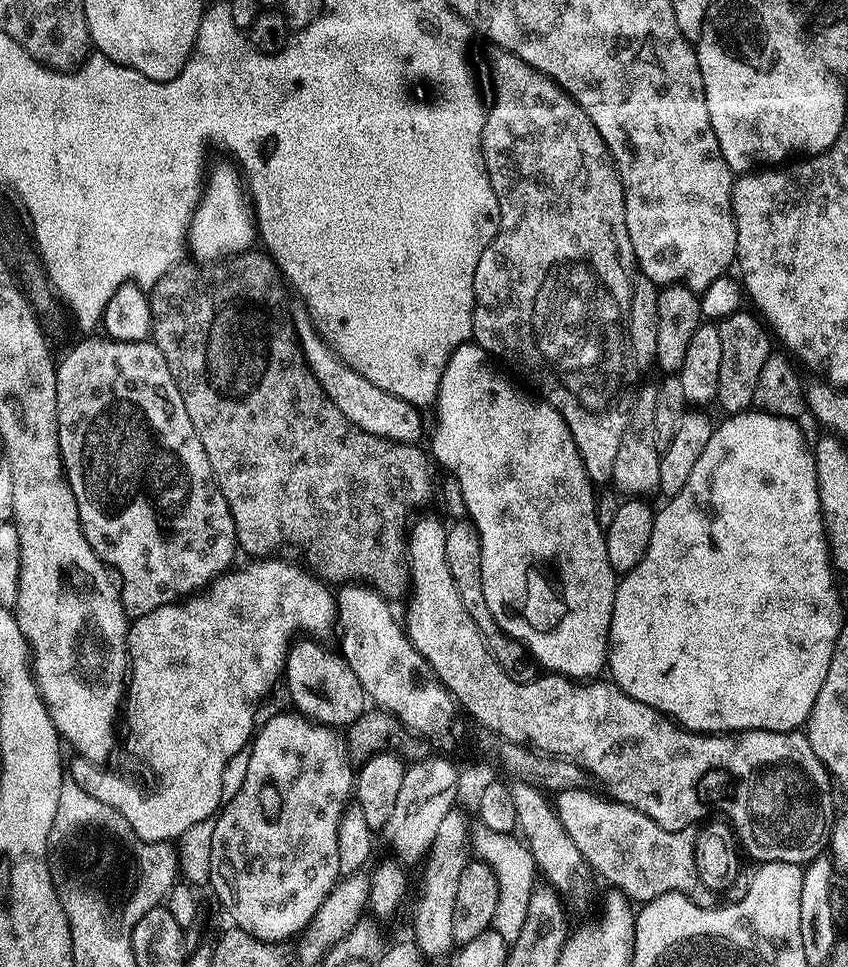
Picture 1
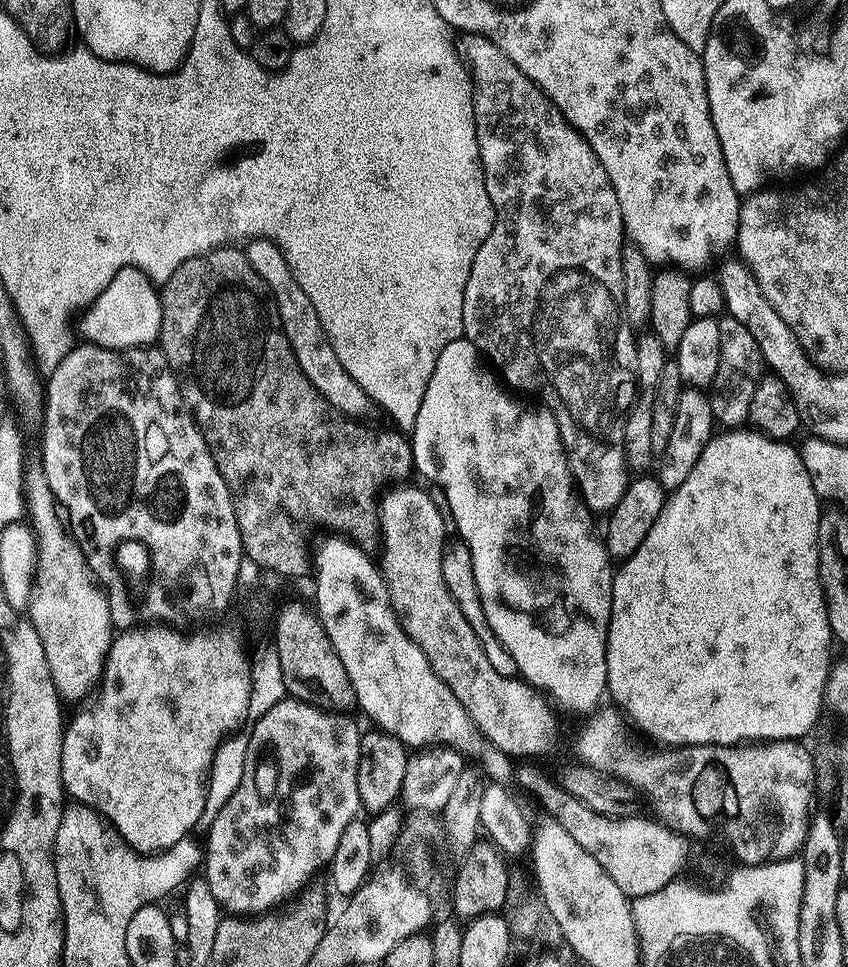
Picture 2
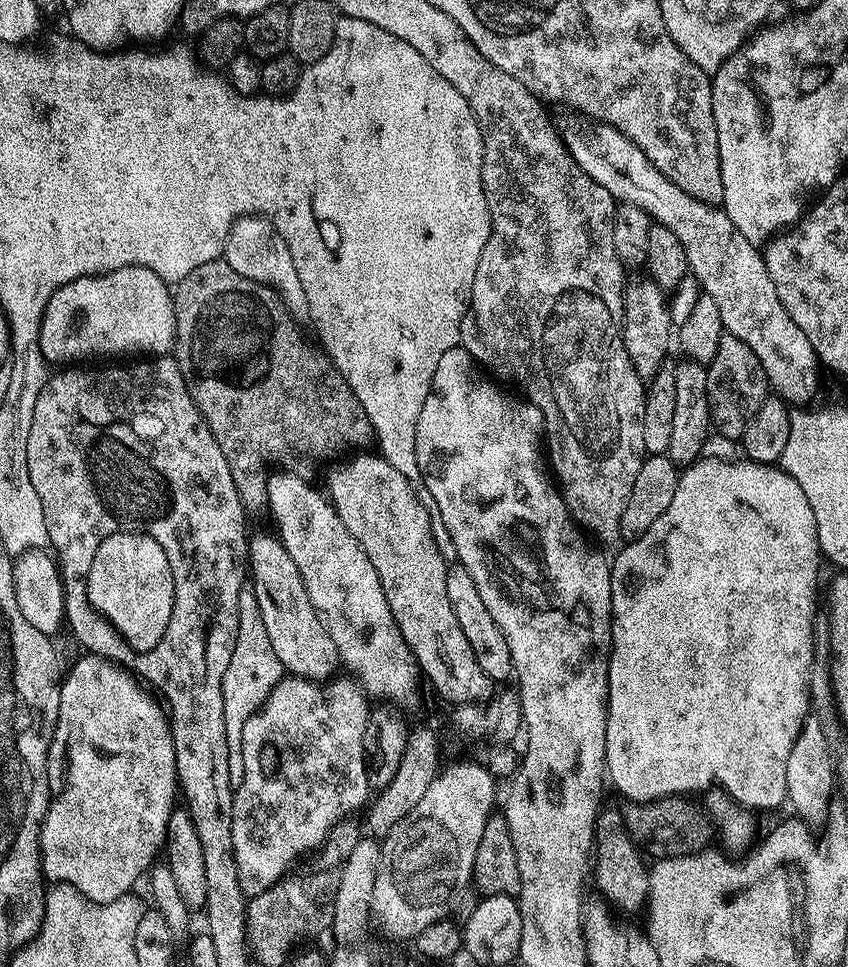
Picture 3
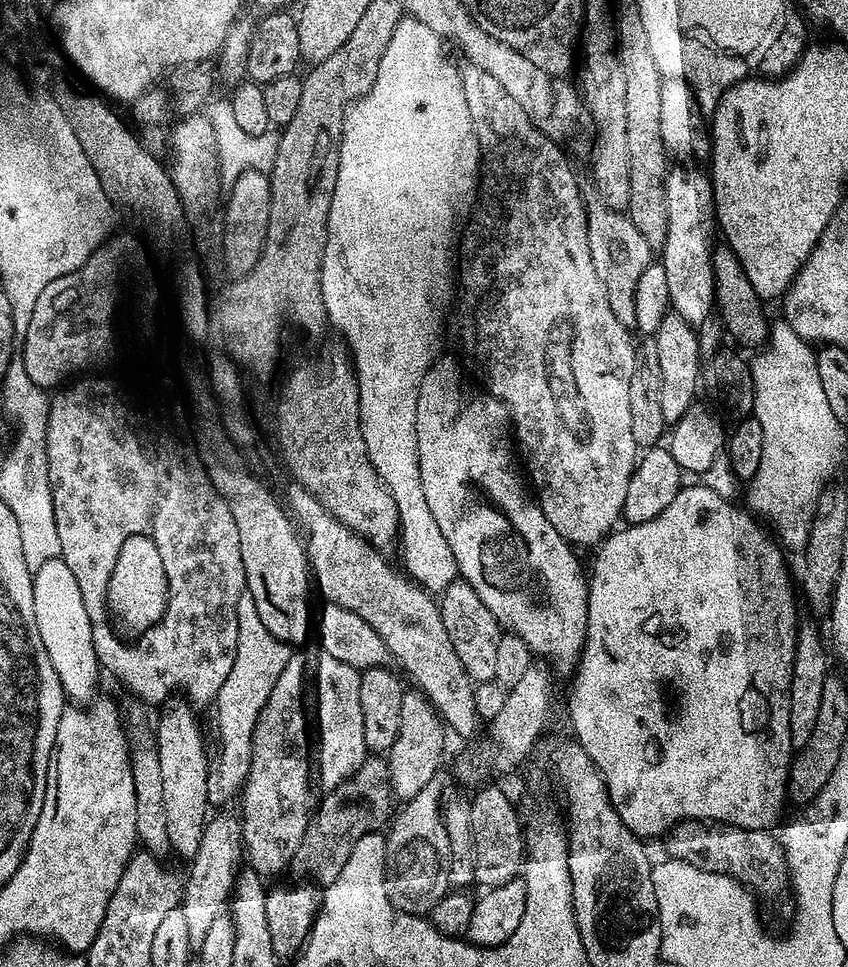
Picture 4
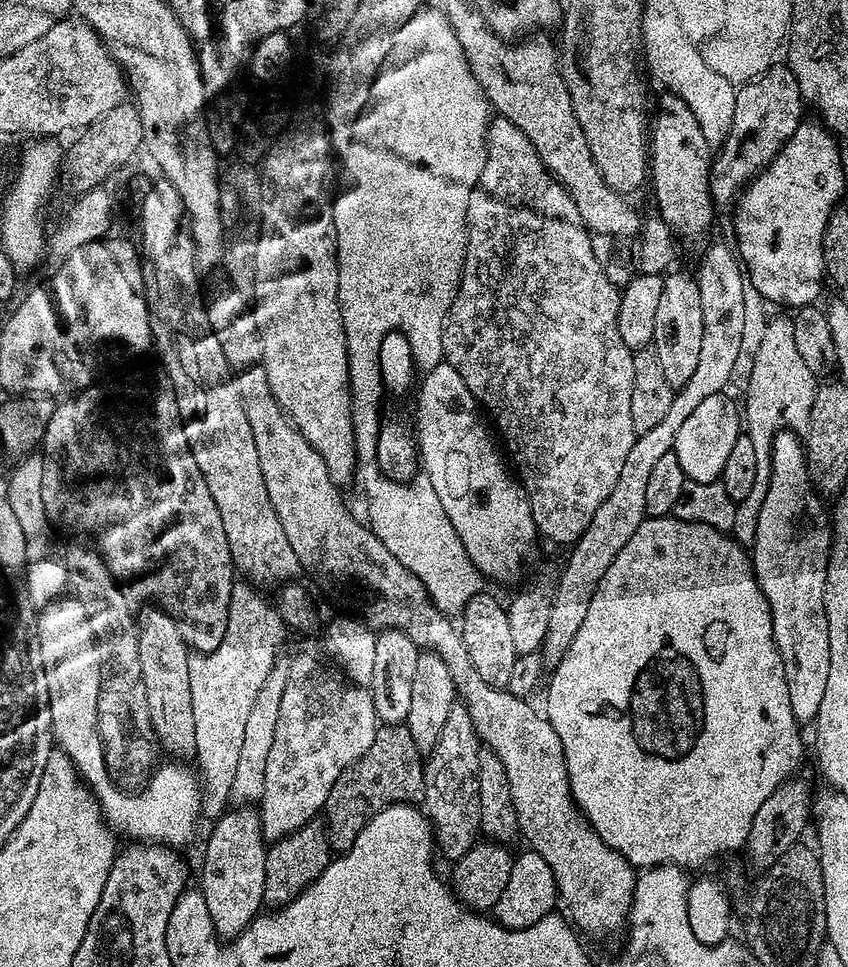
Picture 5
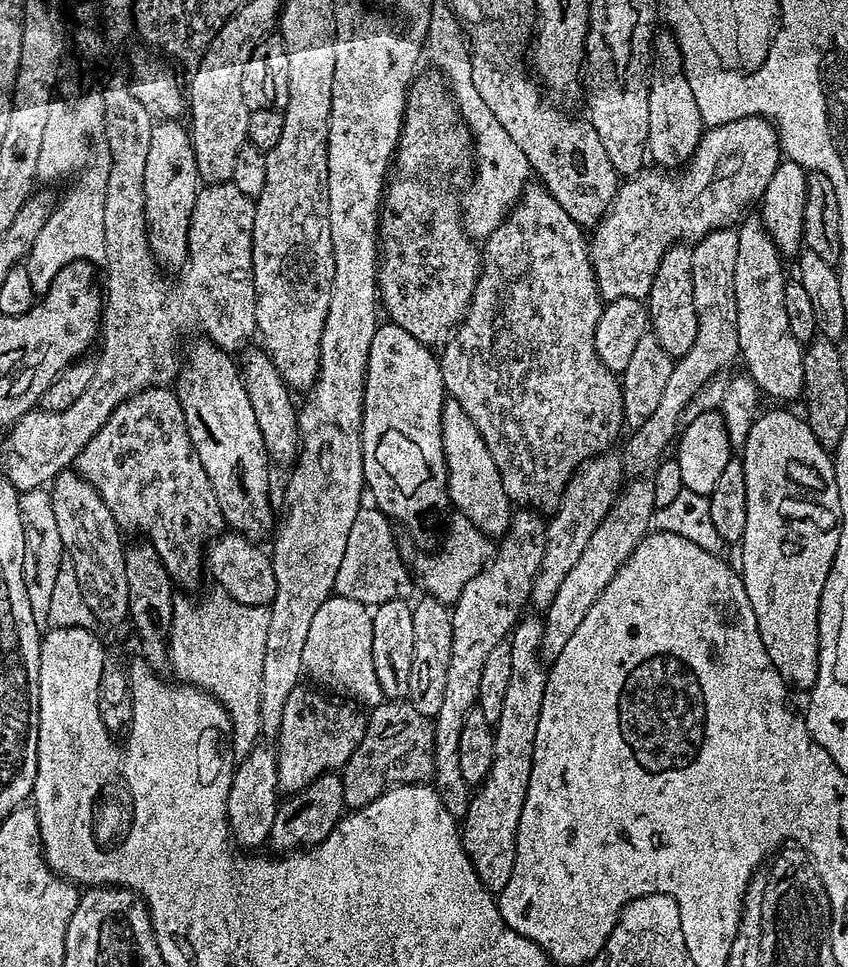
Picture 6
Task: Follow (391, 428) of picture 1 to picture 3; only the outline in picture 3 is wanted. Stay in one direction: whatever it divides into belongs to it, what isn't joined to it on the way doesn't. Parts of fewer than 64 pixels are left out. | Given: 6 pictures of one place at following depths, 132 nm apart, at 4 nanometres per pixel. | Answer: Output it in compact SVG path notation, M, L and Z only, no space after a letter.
M255 214L237 218L226 234L222 258L230 266L230 270L234 270L234 274L242 274L242 278L273 288L293 317L307 317L308 303L302 290L302 281L298 279L298 270L294 270L294 258L290 258L290 250L283 238L276 233L271 220Z

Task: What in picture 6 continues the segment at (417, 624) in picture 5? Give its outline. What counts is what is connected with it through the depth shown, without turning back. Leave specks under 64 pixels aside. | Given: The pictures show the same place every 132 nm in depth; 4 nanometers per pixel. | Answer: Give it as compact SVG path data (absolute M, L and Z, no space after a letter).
M263 347L243 349L244 361L238 367L244 377L246 394L250 398L250 407L254 410L254 419L258 422L258 430L262 430L264 449L268 451L269 461L291 465L300 451L300 418L297 405L292 405L293 393L289 385L278 374L271 356Z

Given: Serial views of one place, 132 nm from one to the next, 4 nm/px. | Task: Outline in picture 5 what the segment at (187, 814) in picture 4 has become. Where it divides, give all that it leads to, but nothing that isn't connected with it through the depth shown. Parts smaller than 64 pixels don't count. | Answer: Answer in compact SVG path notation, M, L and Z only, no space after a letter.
M163 610L155 611L144 617L141 615L138 620L138 659L142 661L142 682L146 682L146 699L150 702L150 722L156 731L159 747L172 755L169 757L192 758L196 755L197 744L194 740L194 701L190 698L190 649L174 617Z

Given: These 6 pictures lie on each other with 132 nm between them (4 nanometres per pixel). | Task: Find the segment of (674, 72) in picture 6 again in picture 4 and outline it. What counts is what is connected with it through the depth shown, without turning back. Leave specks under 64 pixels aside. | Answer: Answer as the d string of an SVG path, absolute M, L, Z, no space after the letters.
M673 167L666 178L666 204L670 209L670 222L662 249L664 287L668 289L671 311L700 330L711 321L708 319L718 308L712 265L712 254L718 244L718 225L711 175L705 169L703 172L700 168Z

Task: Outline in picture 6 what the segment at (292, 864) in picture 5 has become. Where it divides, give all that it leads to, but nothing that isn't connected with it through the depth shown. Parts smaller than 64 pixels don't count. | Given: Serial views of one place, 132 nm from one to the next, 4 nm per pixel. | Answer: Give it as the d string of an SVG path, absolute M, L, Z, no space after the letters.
M324 772L305 788L285 795L279 801L274 814L274 826L270 826L268 844L280 850L296 850L301 846L320 844L334 830L334 826L345 815L344 787L336 772Z

